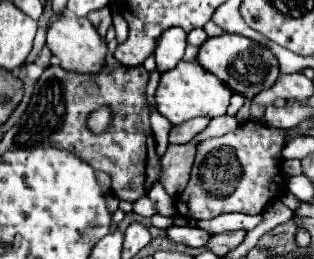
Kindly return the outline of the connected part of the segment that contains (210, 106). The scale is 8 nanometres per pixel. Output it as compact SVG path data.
M180 61L174 69L164 71L160 85L156 89L156 109L172 125L180 125L194 117L220 117L226 113L232 91L212 73L208 73L200 63Z

